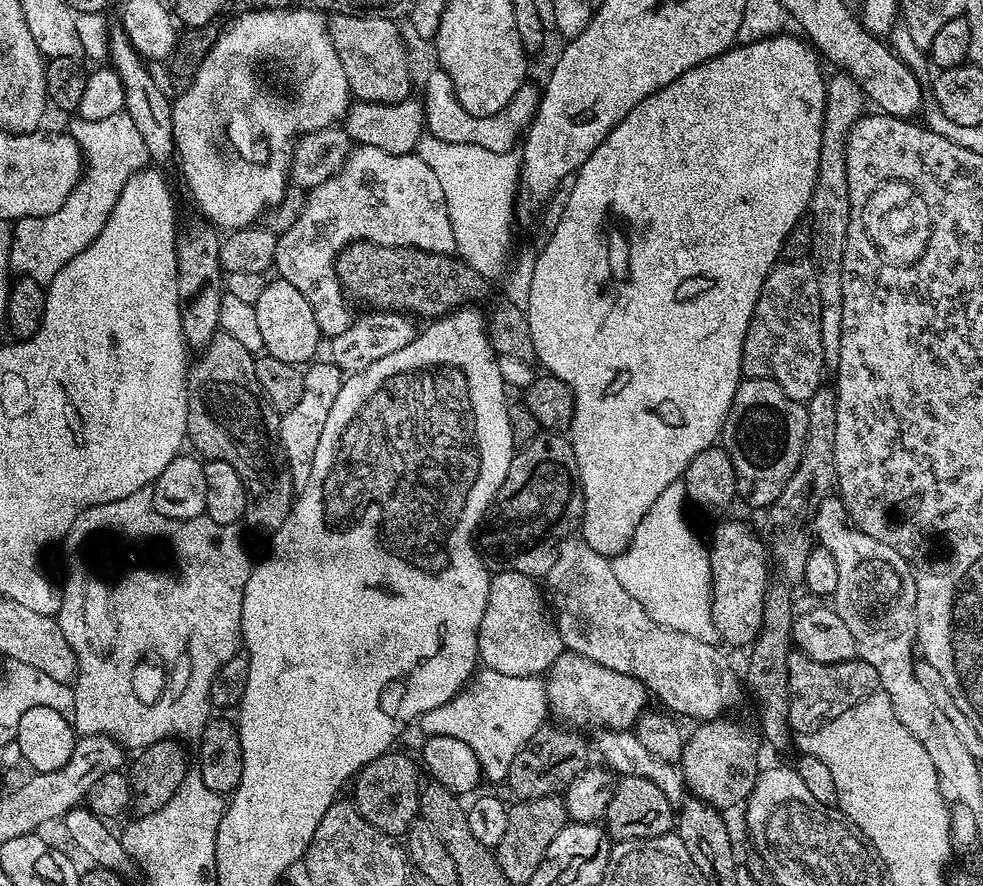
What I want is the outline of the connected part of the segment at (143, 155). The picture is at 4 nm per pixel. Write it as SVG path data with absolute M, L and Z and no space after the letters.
M127 112L110 114L110 118L98 118L98 122L79 118L73 120L70 135L80 148L84 171L80 181L76 183L75 190L65 198L62 206L58 206L58 210L54 210L54 214L22 218L15 221L12 229L11 271L21 277L37 280L42 285L47 285L49 280L53 280L58 274L58 270L62 270L62 266L66 266L66 262L70 262L70 258L74 258L82 250L86 250L86 246L90 246L90 242L94 242L94 238L98 238L106 218L110 218L110 210L114 210L114 206L118 202L118 194L122 194L122 186L126 186L126 182L130 182L132 175L141 171L147 165L144 163L149 163L150 160L146 142L142 142L142 134L138 134L138 126L134 126L134 118L130 118Z

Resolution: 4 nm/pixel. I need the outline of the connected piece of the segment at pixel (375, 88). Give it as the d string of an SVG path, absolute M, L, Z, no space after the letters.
M333 13L327 21L328 33L346 74L353 97L363 103L400 103L410 95L412 78L404 44L397 28L381 15Z

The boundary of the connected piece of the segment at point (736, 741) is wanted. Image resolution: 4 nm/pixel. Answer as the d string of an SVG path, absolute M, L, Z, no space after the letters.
M717 718L697 723L696 729L685 739L679 762L685 789L695 799L721 810L732 808L735 804L743 805L754 790L758 775L756 740L751 730L728 719Z

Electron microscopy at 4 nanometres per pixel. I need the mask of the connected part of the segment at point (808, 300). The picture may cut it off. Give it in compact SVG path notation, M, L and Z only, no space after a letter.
M784 260L770 270L754 306L742 350L741 373L753 380L772 380L790 398L806 402L825 383L822 306L815 267Z

